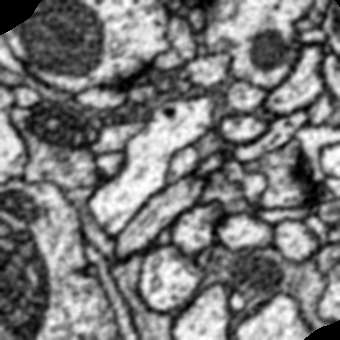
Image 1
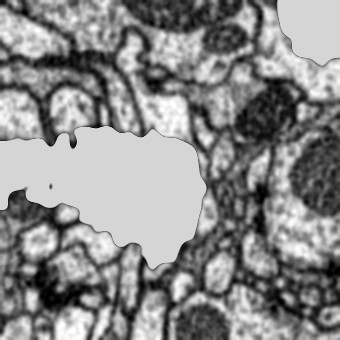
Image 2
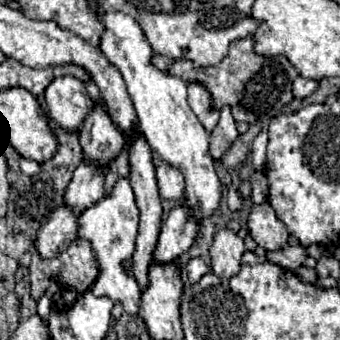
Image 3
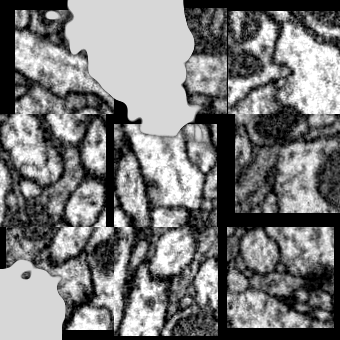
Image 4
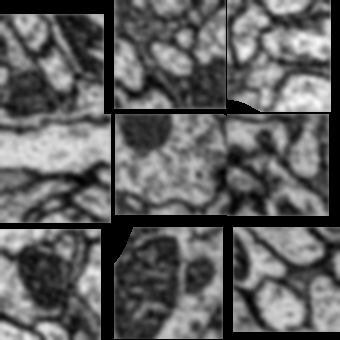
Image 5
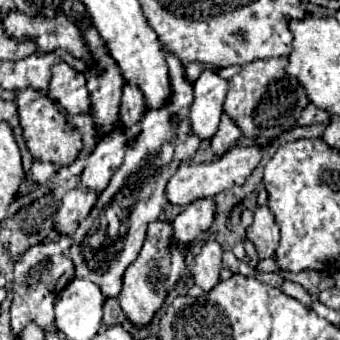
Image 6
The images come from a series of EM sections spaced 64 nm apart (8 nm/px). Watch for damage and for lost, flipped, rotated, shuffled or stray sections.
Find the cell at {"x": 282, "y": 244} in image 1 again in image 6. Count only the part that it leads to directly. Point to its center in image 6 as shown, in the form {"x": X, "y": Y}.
{"x": 78, "y": 204}

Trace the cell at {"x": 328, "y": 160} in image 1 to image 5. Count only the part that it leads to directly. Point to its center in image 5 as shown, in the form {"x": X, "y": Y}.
{"x": 279, "y": 306}

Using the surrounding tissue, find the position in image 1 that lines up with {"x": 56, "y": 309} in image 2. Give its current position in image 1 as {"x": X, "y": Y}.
{"x": 332, "y": 183}

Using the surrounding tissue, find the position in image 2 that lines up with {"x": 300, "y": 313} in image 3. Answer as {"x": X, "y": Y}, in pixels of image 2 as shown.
{"x": 284, "y": 338}

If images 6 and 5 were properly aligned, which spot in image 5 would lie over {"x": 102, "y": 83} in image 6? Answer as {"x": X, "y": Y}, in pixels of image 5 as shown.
{"x": 70, "y": 189}

